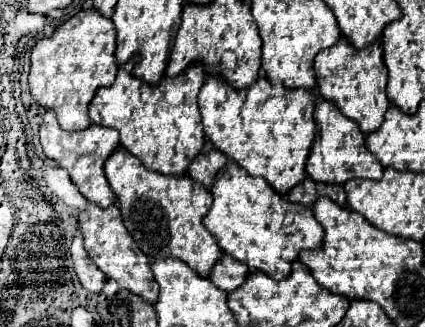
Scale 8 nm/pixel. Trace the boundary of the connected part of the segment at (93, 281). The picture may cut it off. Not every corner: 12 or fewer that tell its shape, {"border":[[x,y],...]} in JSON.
{"border":[[82,233],[72,243],[72,263],[82,287],[102,293],[106,275],[88,257]]}

